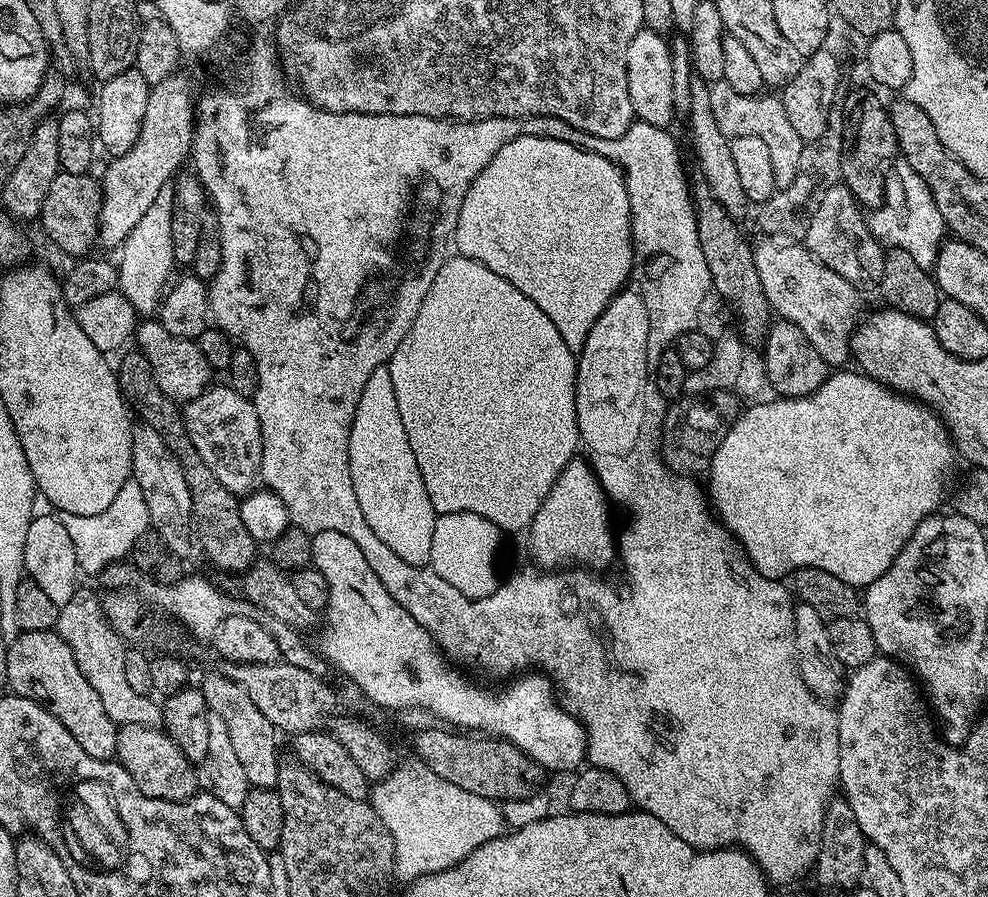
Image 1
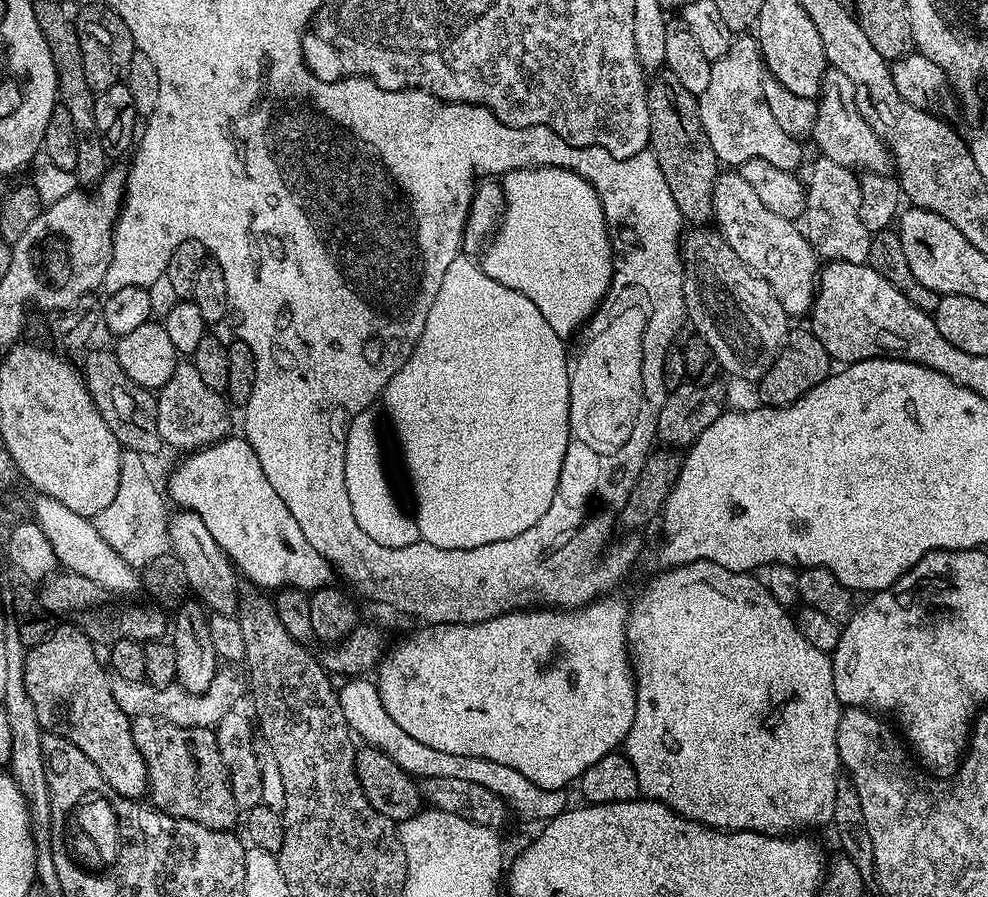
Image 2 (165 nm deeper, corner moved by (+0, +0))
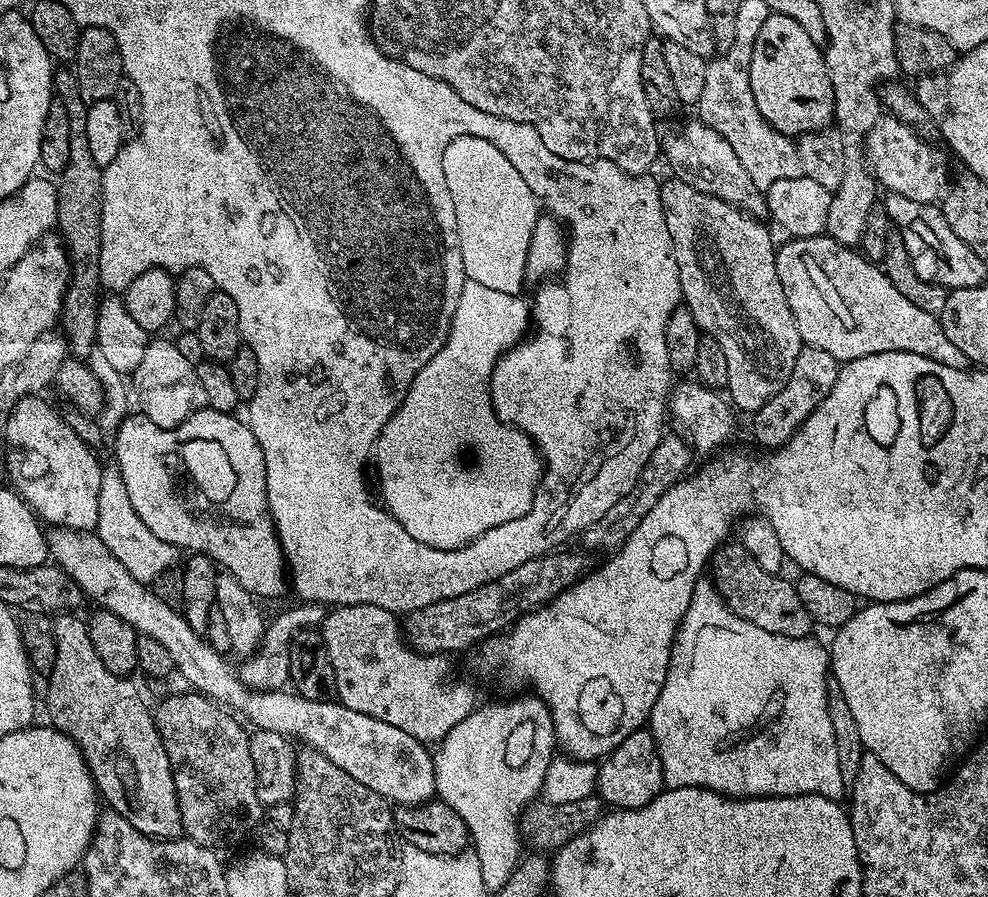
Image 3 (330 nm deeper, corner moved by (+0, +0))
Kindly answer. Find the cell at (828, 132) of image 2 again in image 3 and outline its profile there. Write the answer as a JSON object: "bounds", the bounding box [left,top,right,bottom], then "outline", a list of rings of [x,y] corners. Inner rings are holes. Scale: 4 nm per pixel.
{"bounds":[862,114,950,204],"outline":[[[888,114],[868,131],[867,136],[863,137],[862,144],[864,144],[865,156],[863,159],[881,189],[888,188],[884,190],[887,190],[893,196],[910,198],[910,202],[936,204],[948,191],[950,179],[948,180],[948,164],[944,161],[943,154],[938,149],[931,148],[928,143],[929,141],[921,136],[915,128],[911,128],[909,124],[903,124],[895,116]]]}

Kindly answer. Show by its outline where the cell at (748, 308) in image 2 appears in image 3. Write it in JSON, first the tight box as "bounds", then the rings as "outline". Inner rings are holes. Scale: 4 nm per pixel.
{"bounds":[660,178,802,414],"outline":[[[675,178],[661,183],[660,197],[666,230],[670,230],[672,253],[678,262],[683,307],[694,314],[694,322],[698,322],[701,333],[712,335],[722,346],[729,375],[726,392],[731,403],[737,409],[745,408],[748,414],[755,414],[763,404],[770,402],[770,398],[774,398],[774,394],[778,394],[778,390],[782,390],[782,386],[786,386],[802,347],[798,326],[794,326],[794,314],[790,314],[790,302],[786,302],[778,278],[777,245],[772,244],[769,225],[749,216],[741,208],[722,202],[722,198],[702,194],[702,190],[694,190],[694,186],[686,186],[686,182]]]}

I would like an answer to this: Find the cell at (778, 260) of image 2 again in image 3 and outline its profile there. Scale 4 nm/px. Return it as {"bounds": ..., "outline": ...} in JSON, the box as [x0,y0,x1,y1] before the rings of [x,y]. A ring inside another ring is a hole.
{"bounds":[662,118,768,218],"outline":[[[699,118],[688,120],[685,124],[676,124],[662,136],[662,156],[668,159],[672,167],[671,175],[675,179],[686,182],[686,186],[694,186],[694,190],[702,190],[702,194],[710,194],[714,198],[722,198],[722,202],[741,208],[749,216],[764,218],[768,216],[768,202],[765,193],[754,186],[750,174],[738,162],[738,154],[718,130]]]}

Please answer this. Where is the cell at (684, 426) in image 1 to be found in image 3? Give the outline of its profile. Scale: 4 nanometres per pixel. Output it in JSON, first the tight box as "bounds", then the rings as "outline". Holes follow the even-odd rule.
{"bounds":[402,550,590,656],"outline":[[[553,550],[547,556],[536,556],[530,562],[526,562],[522,566],[518,566],[514,570],[510,570],[506,574],[502,574],[502,578],[494,578],[494,582],[486,582],[486,586],[478,586],[478,590],[470,590],[466,594],[458,594],[458,598],[442,598],[442,602],[430,602],[430,606],[422,606],[418,610],[407,613],[402,620],[402,631],[405,640],[415,652],[420,652],[424,656],[443,656],[445,654],[453,654],[452,652],[464,652],[467,648],[472,648],[475,644],[481,645],[489,638],[495,637],[497,634],[503,633],[512,627],[520,617],[526,615],[527,612],[533,612],[536,608],[542,608],[549,604],[551,600],[556,599],[558,594],[562,594],[572,584],[577,584],[584,575],[589,571],[590,565],[588,560],[580,552],[564,552],[568,550]]]}

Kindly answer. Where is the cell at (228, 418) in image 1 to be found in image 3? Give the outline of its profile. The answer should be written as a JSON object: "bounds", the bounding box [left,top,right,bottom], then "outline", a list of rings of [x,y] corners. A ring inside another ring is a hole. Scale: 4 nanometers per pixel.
{"bounds":[130,339,205,428],"outline":[[[153,339],[146,354],[142,354],[142,362],[138,362],[136,369],[131,372],[130,380],[140,399],[139,411],[159,428],[176,428],[183,420],[205,407],[204,391],[198,382],[196,365],[186,362],[171,339]]]}

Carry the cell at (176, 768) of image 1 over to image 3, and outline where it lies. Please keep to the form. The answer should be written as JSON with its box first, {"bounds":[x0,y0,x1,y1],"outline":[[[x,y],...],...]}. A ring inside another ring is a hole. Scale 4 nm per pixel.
{"bounds":[155,690,262,850],"outline":[[[195,690],[184,691],[188,692],[181,696],[168,696],[160,705],[155,705],[156,729],[162,738],[162,746],[166,746],[166,758],[170,758],[174,790],[178,794],[182,814],[183,835],[207,848],[221,850],[227,844],[246,839],[251,832],[253,835],[262,820],[262,805],[256,793],[254,758],[250,758],[249,733],[244,732],[245,725],[229,709]]]}

